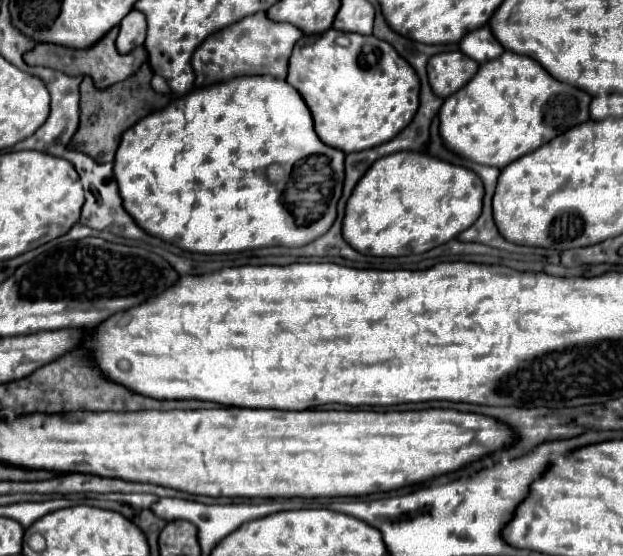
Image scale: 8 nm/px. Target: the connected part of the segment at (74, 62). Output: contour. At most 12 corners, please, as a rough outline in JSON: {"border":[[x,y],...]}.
{"border":[[117,28],[87,50],[37,44],[29,66],[91,76],[99,90],[135,74],[147,52],[115,48]]}

